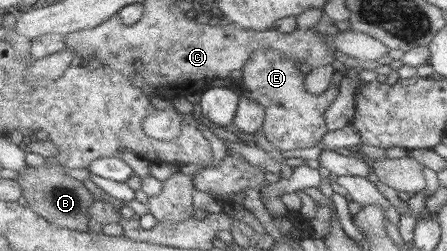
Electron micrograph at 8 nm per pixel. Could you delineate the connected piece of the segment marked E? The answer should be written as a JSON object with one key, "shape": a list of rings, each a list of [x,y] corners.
{"shape":[[[271,46],[252,54],[249,62],[242,68],[242,79],[236,82],[235,91],[240,100],[243,97],[251,99],[261,104],[266,111],[262,128],[264,136],[280,150],[313,148],[330,131],[326,112],[341,94],[341,85],[333,82],[323,95],[313,95],[308,91],[306,80],[308,75],[299,70],[297,61]]]}

